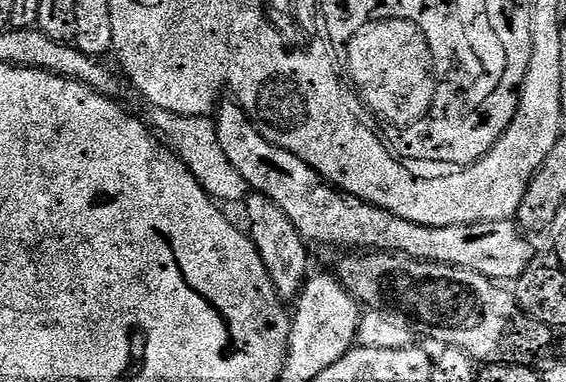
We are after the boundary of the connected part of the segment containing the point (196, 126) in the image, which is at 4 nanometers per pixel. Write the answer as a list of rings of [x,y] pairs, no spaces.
[[[151,107],[147,116],[148,126],[155,130],[179,159],[193,173],[208,196],[219,203],[244,202],[250,194],[248,182],[233,168],[233,163],[222,152],[221,141],[217,138],[214,120],[210,116],[185,117],[160,107]]]

